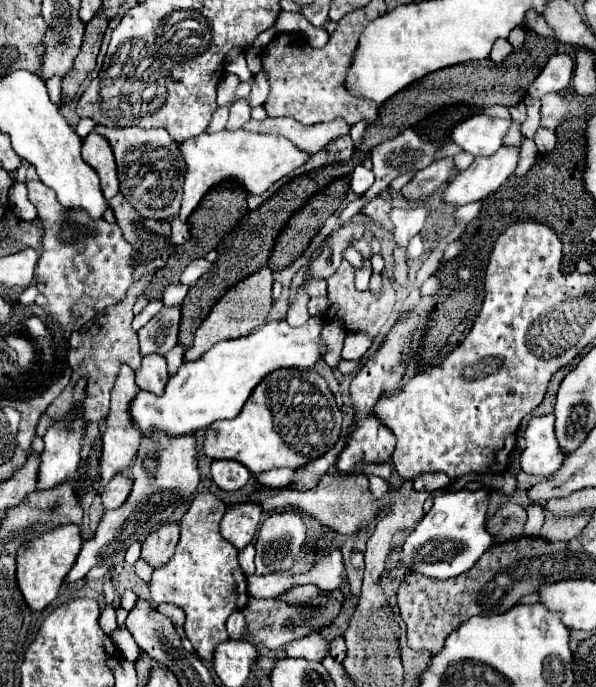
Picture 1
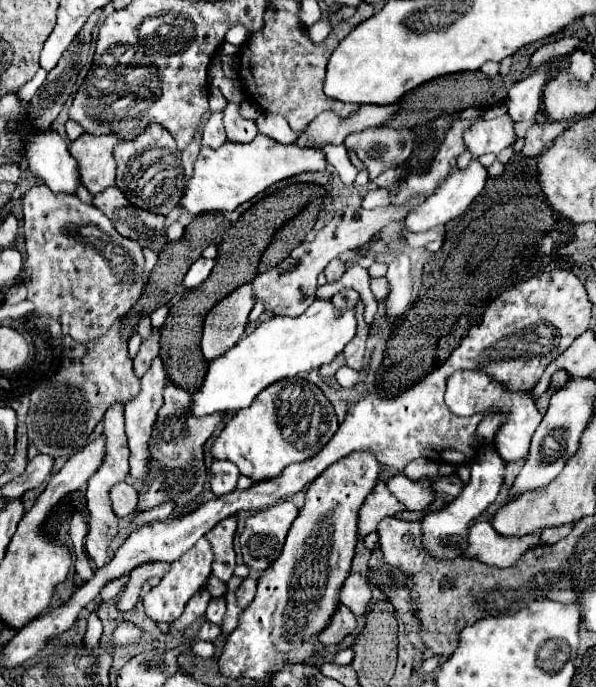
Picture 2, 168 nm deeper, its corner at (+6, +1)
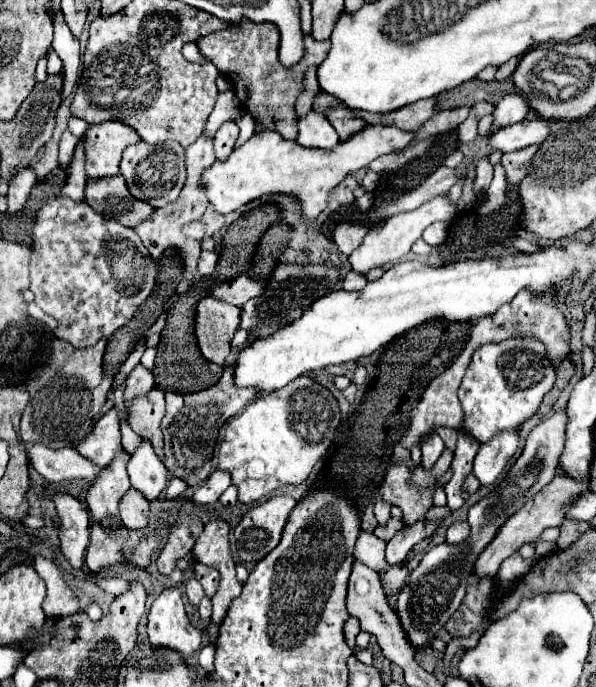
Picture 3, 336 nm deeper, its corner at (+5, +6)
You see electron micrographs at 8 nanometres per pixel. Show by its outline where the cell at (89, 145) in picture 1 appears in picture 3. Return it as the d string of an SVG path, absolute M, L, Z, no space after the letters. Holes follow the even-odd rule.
M102 122L96 126L88 126L86 136L88 178L116 176L124 148L142 140L134 128L122 122Z

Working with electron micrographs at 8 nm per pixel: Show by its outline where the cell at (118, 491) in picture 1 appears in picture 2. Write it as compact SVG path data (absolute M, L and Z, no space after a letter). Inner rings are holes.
M117 483L115 487L111 487L109 497L117 517L127 517L137 507L137 489L131 487L129 483Z

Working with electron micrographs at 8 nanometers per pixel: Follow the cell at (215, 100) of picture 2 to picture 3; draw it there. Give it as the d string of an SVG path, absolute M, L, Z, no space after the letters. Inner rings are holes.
M226 90L218 96L218 102L204 126L202 134L214 136L214 132L220 128L220 124L224 124L226 120L236 120L236 114L240 110L240 104L236 102L236 94L232 90Z

